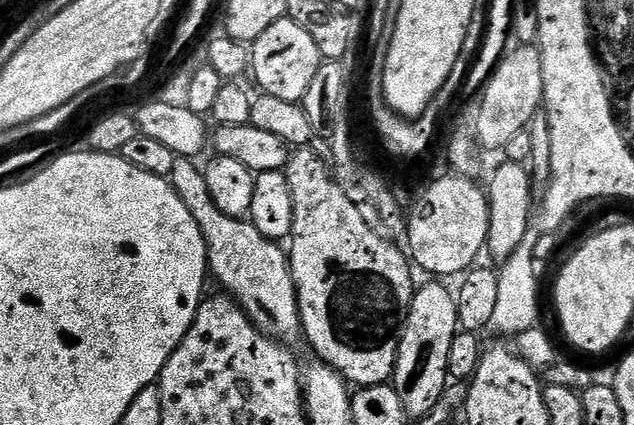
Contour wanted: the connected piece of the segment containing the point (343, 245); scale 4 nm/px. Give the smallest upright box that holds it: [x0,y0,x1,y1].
[286,149,417,388]

